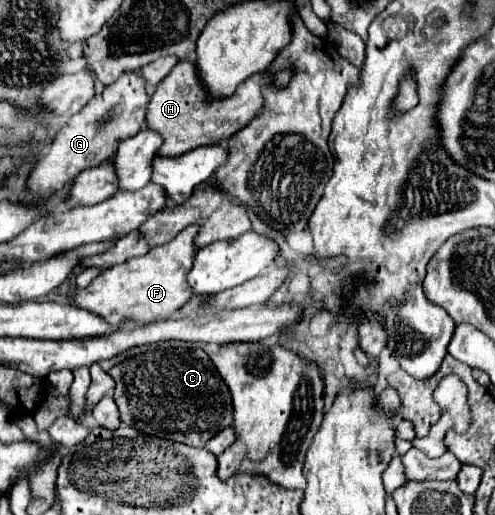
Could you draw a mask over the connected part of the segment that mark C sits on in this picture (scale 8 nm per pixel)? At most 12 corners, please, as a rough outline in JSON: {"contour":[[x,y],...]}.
{"contour":[[159,347],[109,375],[121,423],[205,447],[231,395],[201,347]]}

